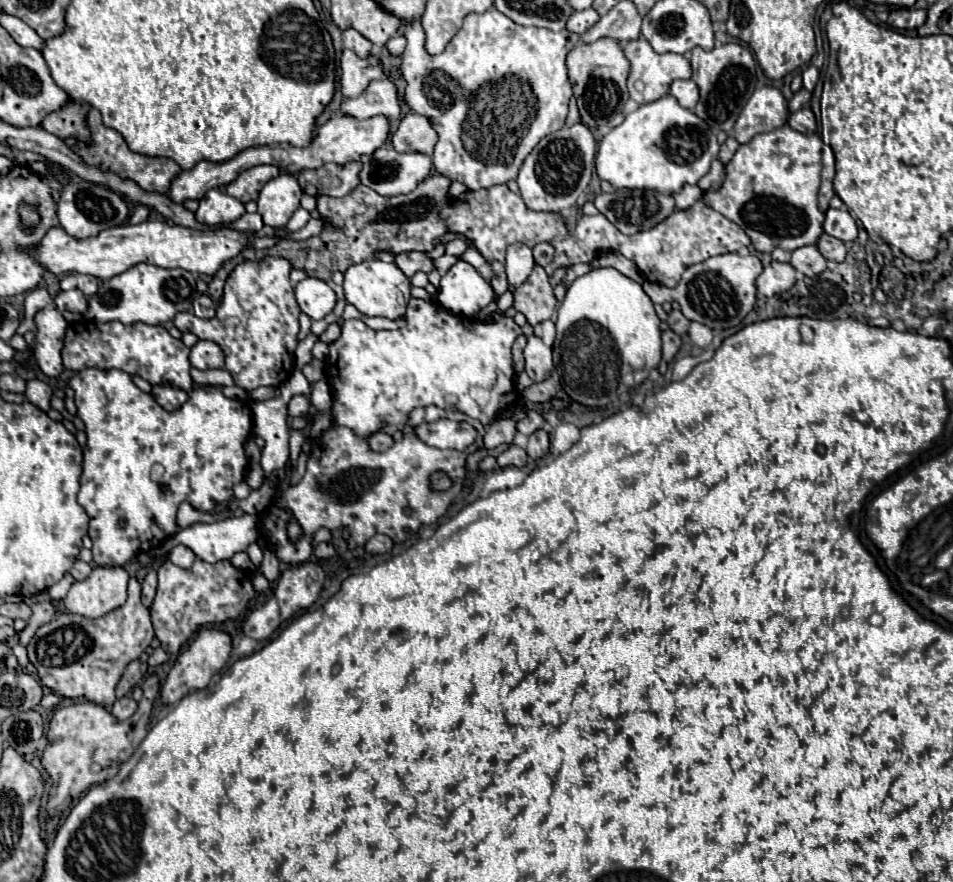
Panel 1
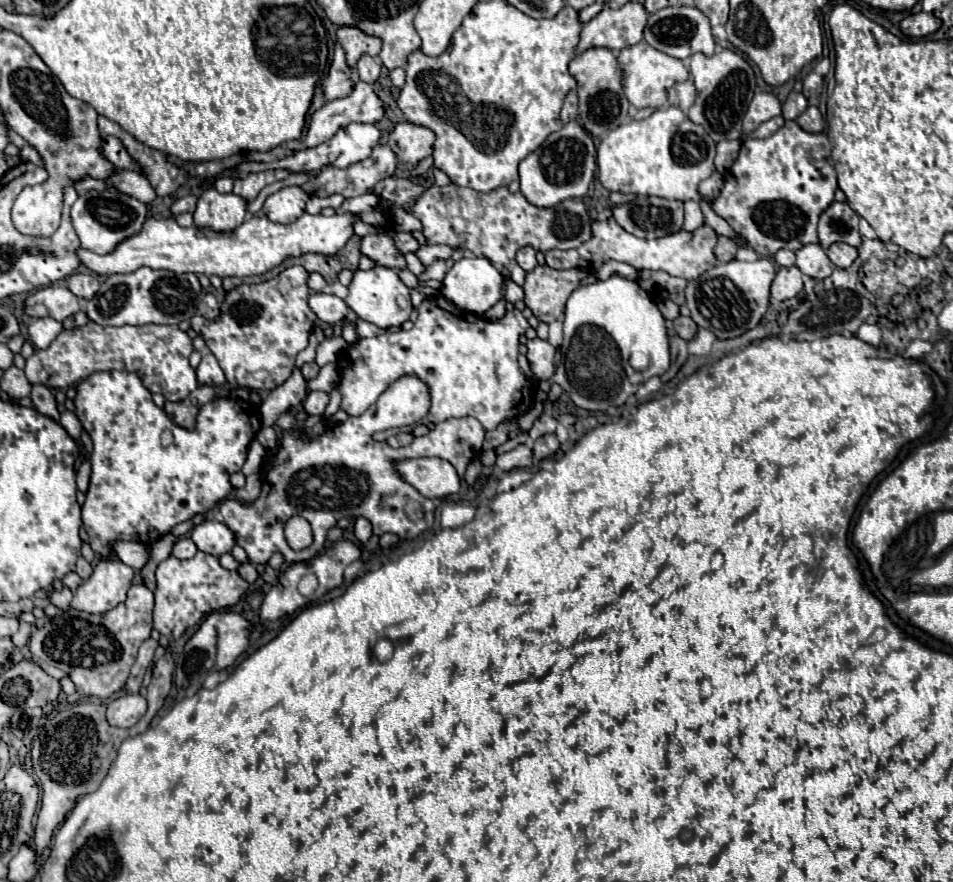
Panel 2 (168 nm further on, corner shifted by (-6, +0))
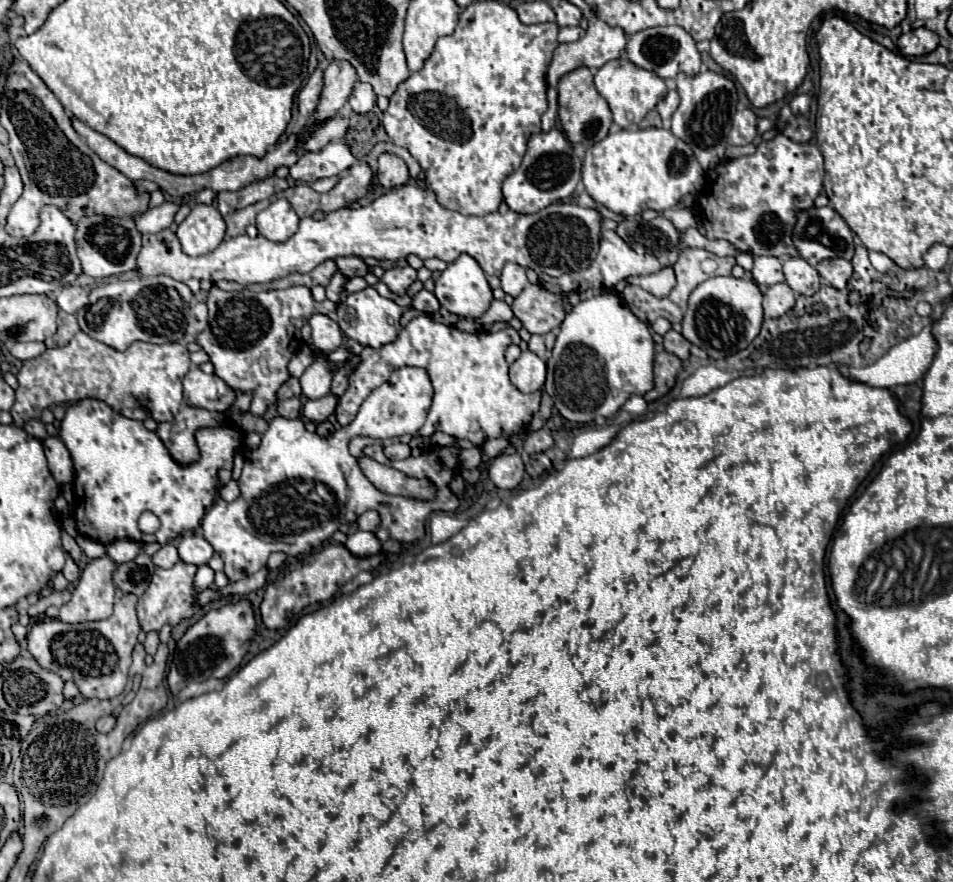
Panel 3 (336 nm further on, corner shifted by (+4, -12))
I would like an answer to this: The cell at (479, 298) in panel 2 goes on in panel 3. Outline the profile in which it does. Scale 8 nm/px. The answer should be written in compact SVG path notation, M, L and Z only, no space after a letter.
M460 254L452 264L448 264L436 280L434 296L448 312L464 318L482 316L492 302L486 274L468 254Z

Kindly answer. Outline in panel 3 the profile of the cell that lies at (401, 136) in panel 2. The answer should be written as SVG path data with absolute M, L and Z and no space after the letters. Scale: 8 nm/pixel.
M382 154L378 156L378 182L390 190L390 188L398 188L404 186L410 180L406 162L394 154Z

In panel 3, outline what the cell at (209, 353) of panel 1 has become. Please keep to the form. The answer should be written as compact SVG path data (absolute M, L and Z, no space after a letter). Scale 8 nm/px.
M192 366L182 380L184 400L194 408L226 412L236 400L236 392L220 380L216 374L204 374L198 366Z

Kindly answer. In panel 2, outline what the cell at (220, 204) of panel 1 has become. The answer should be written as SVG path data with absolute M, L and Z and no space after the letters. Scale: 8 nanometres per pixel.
M214 186L202 192L194 210L194 224L198 228L212 228L226 232L240 226L246 218L246 200L236 194L222 194Z

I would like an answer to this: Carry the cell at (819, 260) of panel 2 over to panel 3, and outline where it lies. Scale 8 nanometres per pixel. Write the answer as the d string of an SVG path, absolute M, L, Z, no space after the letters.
M788 258L784 262L784 274L786 274L786 284L802 296L816 294L822 284L816 268L812 268L802 258Z

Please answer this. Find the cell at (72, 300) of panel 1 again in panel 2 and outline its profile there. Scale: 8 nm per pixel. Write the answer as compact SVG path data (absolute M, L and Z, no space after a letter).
M62 286L42 288L26 298L24 312L30 316L50 316L54 320L64 320L76 312L80 312L80 300Z

